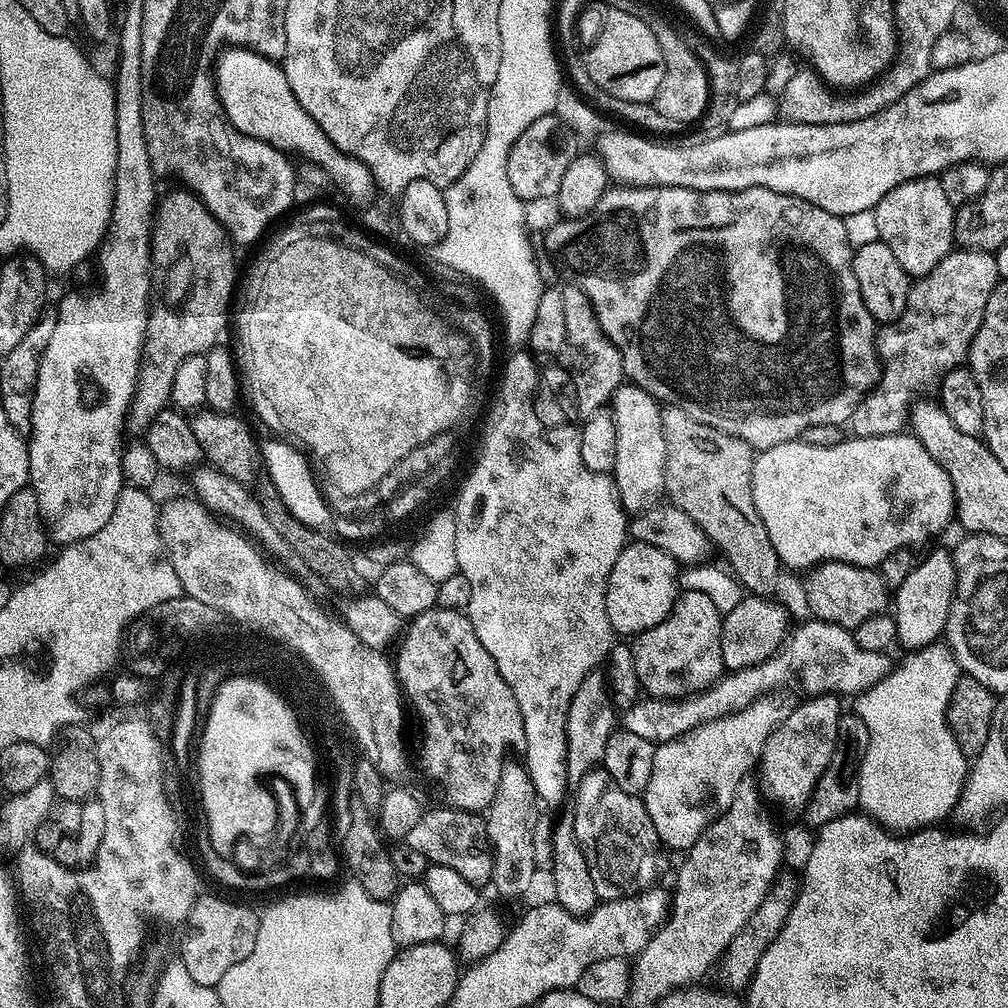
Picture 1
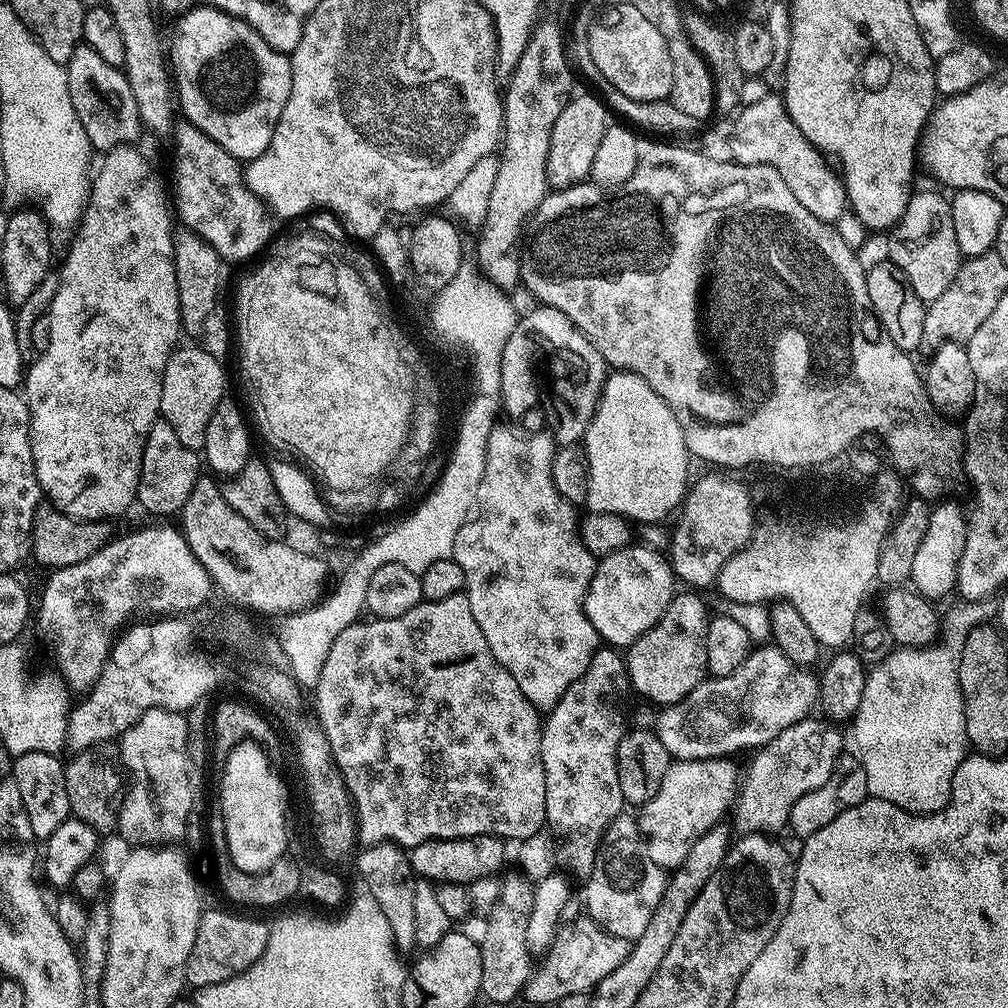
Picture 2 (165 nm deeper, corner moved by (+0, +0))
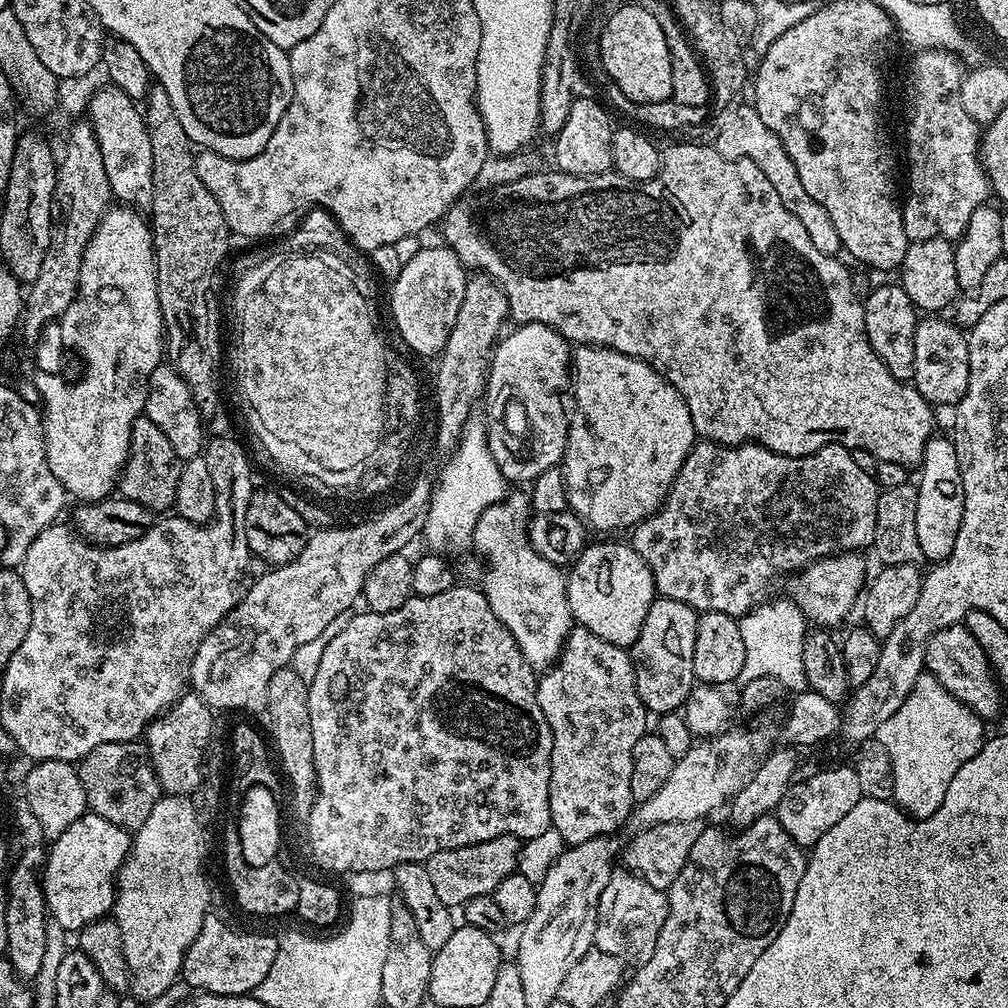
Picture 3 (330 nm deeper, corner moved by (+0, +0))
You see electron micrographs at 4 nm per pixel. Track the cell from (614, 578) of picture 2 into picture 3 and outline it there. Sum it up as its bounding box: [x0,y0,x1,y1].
[566,543,658,649]

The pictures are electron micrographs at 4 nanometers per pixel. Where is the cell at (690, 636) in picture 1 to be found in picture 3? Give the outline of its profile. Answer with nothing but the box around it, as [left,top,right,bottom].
[630,598,698,713]

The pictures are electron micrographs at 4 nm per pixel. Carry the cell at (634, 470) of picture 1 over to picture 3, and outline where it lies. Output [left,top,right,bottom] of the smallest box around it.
[562,344,698,530]

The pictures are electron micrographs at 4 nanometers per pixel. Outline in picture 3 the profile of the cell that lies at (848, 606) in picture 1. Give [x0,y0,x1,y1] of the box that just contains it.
[924,622,1002,722]

